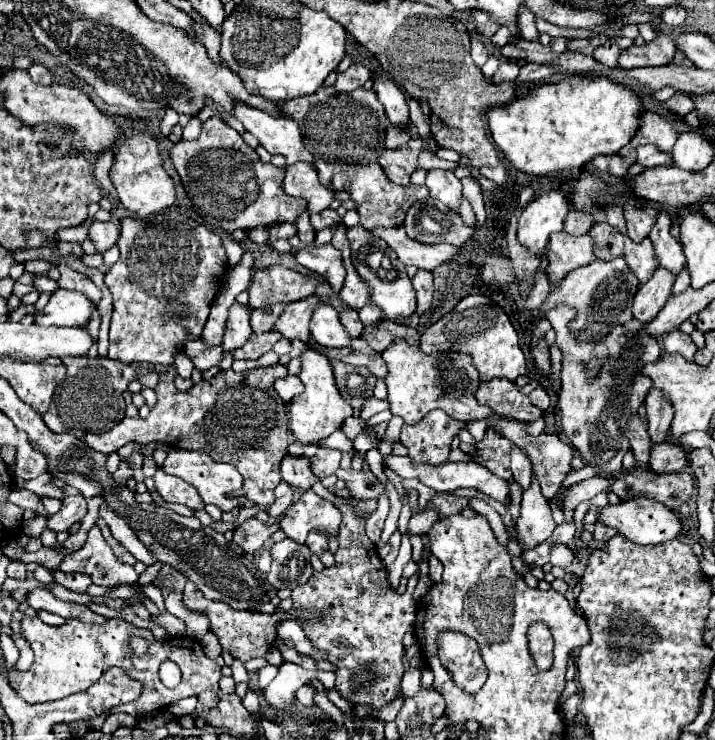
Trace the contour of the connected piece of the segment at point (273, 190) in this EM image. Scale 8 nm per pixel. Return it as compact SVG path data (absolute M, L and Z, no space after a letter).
M208 118L196 140L180 140L174 144L170 158L194 210L204 218L210 230L234 232L236 228L250 230L254 226L294 222L300 212L306 210L304 200L292 198L282 190L286 170L264 164L242 136L218 118Z

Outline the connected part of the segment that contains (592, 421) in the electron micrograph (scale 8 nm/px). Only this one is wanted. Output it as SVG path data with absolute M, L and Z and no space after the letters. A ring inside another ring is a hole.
M556 308L552 312L548 312L548 320L556 332L556 346L562 352L562 390L560 390L560 400L558 400L558 408L560 408L560 422L562 422L562 432L566 434L566 438L570 440L570 444L578 450L578 454L582 456L582 460L588 466L594 466L598 470L600 476L610 476L614 472L620 470L622 466L622 456L628 452L630 444L628 438L624 436L624 426L626 422L632 418L632 414L636 414L640 402L644 400L644 396L648 394L648 390L652 388L650 380L646 376L640 376L640 368L648 362L656 362L662 354L658 340L652 338L626 338L624 336L624 328L616 326L612 330L612 334L604 336L604 340L592 344L592 342L578 342L576 336L572 336L572 332L568 332L568 322L572 320L574 312L572 308ZM588 360L602 360L604 368L600 370L600 376L592 382L586 380L586 364Z

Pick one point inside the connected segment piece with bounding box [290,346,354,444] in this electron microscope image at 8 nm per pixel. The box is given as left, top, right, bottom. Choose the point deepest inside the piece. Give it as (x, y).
(320, 410)

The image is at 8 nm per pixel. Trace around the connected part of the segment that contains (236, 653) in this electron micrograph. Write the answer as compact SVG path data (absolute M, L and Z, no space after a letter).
M188 580L184 594L182 594L182 604L198 614L204 614L210 620L210 630L218 636L218 642L222 646L222 650L228 650L232 658L238 658L244 662L244 658L256 658L256 656L266 656L268 650L272 648L274 640L276 640L276 626L282 620L308 620L312 616L318 616L316 612L276 612L276 614L260 614L260 612L250 612L250 610L234 610L224 602L216 602L216 600L208 600L204 598L204 594Z

